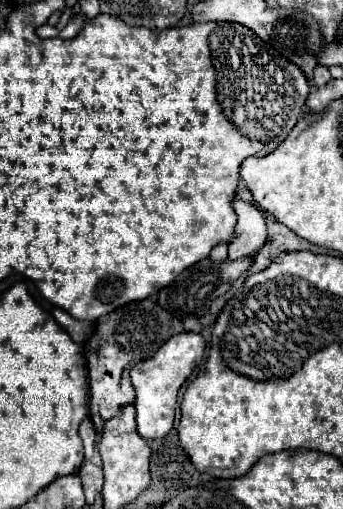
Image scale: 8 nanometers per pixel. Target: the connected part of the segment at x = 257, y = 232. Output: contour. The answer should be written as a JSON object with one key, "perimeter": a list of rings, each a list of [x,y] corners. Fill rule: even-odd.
{"perimeter":[[[238,195],[234,197],[232,207],[238,215],[238,223],[236,223],[234,239],[228,243],[228,257],[230,259],[250,257],[254,253],[258,253],[260,247],[266,243],[264,215],[250,203],[244,203]]]}

